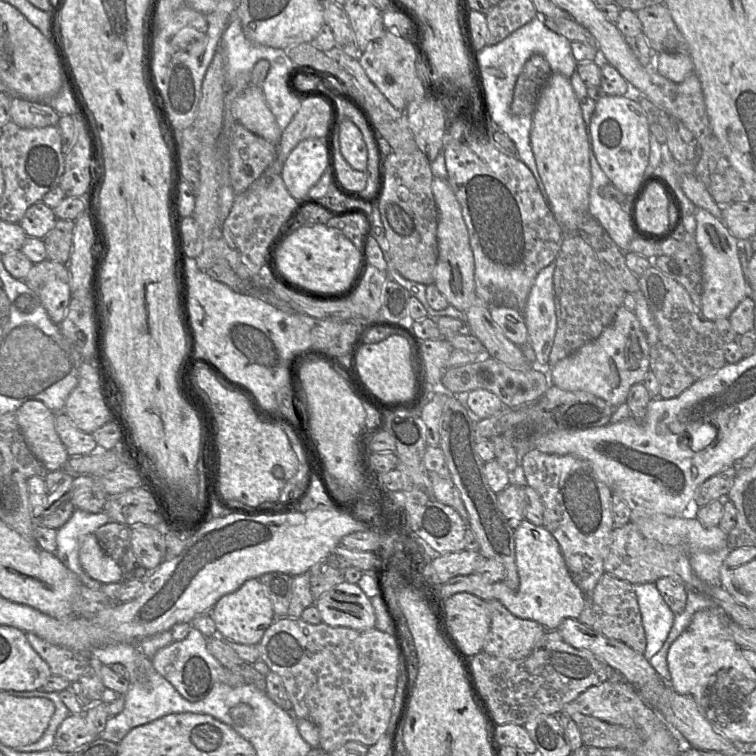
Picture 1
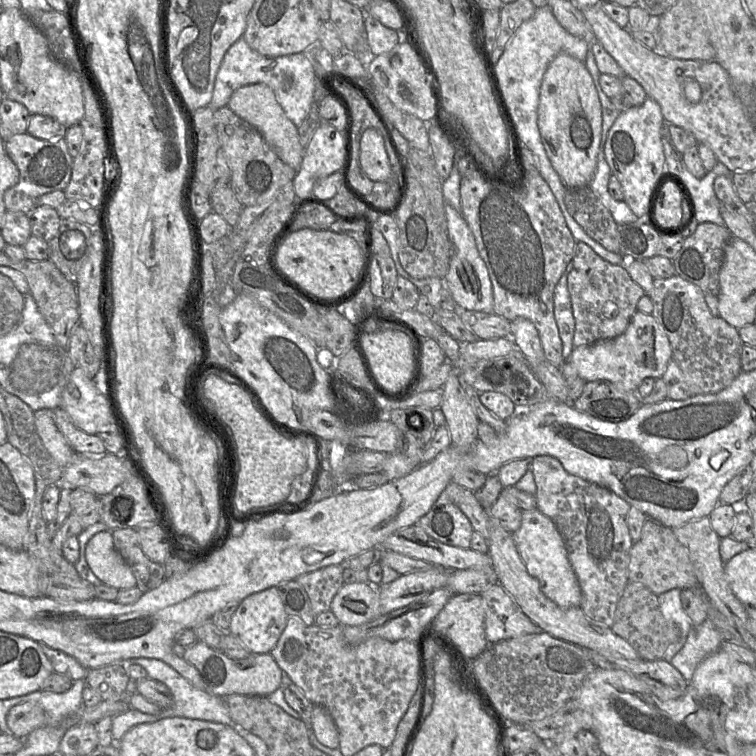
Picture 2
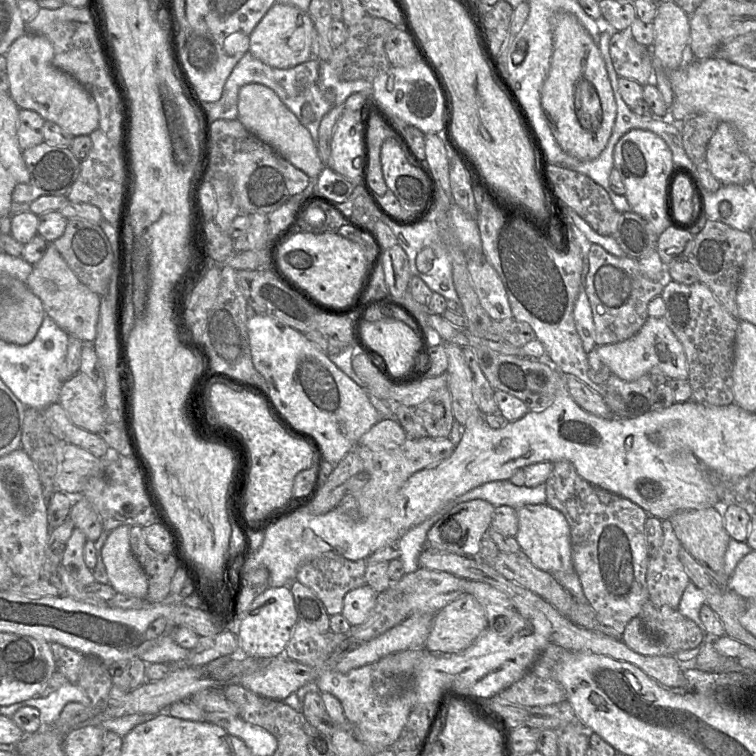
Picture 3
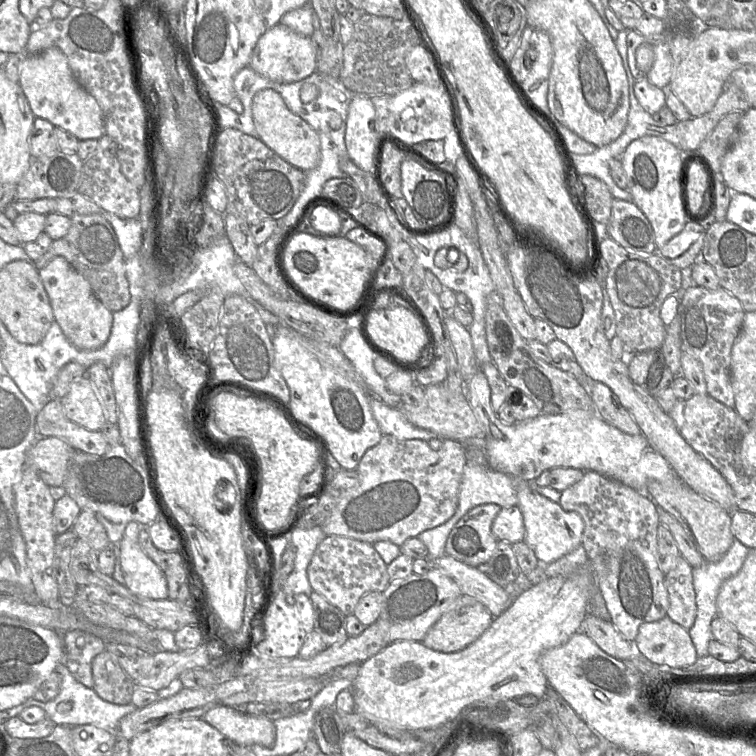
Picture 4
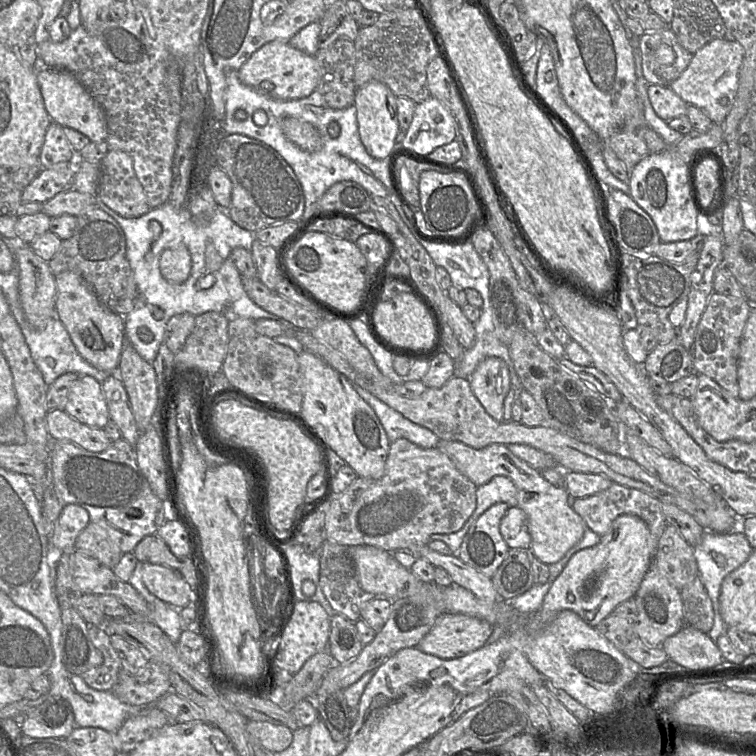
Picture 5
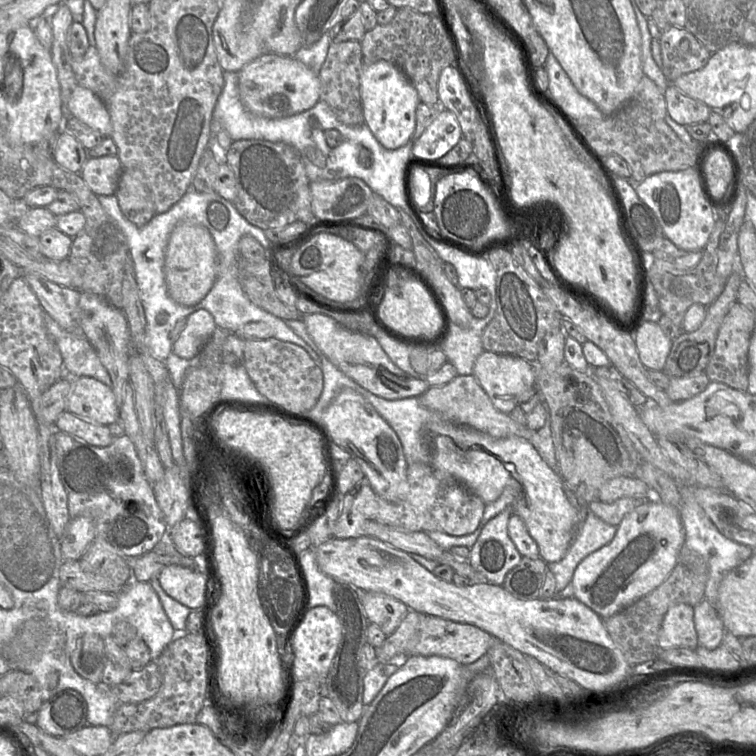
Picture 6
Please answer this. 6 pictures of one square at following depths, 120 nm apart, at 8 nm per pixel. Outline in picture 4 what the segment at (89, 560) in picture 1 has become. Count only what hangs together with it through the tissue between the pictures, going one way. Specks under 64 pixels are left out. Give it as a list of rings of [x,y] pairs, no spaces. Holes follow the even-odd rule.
[[[136,522],[128,523],[117,545],[117,560],[124,585],[143,598],[167,599],[168,587],[164,573],[139,546],[138,536],[142,527]]]

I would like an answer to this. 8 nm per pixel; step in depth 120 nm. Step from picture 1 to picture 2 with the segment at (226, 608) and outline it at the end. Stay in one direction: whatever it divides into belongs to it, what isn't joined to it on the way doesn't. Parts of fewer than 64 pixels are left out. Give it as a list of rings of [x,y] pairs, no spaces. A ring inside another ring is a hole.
[[[271,587],[247,596],[238,604],[227,633],[234,635],[251,654],[270,653],[284,631],[288,618],[277,587]]]

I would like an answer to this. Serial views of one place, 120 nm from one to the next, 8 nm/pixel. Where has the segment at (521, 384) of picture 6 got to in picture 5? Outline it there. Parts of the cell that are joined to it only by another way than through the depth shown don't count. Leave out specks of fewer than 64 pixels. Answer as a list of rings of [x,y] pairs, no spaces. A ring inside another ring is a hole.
[[[496,357],[484,359],[468,380],[475,397],[496,421],[503,421],[504,399],[509,391],[523,389],[510,357],[509,362]]]

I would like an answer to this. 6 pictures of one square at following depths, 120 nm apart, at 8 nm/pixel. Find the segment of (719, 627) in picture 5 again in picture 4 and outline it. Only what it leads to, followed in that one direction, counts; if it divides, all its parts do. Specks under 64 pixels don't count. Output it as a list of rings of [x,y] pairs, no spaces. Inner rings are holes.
[[[734,539],[728,551],[715,562],[704,561],[703,564],[693,570],[693,586],[696,595],[697,613],[693,626],[688,630],[691,640],[695,646],[698,658],[708,655],[708,645],[712,637],[711,622],[717,614],[717,595],[722,584],[735,575],[742,567],[749,548],[740,541]]]

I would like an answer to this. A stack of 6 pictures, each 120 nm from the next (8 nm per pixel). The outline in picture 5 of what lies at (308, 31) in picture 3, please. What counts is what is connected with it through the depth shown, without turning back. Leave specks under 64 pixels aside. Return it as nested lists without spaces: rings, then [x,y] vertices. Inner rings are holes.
[[[274,40],[264,44],[238,70],[240,81],[278,100],[294,100],[309,96],[316,90],[319,80],[319,67],[315,56],[308,55],[294,47],[289,42]]]

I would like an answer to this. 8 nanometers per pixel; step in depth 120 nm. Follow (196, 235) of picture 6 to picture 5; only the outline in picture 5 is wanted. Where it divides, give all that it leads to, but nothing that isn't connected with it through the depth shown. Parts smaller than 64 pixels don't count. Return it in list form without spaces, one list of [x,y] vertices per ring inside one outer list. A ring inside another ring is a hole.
[[[184,244],[165,249],[159,260],[163,277],[173,283],[182,284],[191,272],[192,260],[189,250]]]

